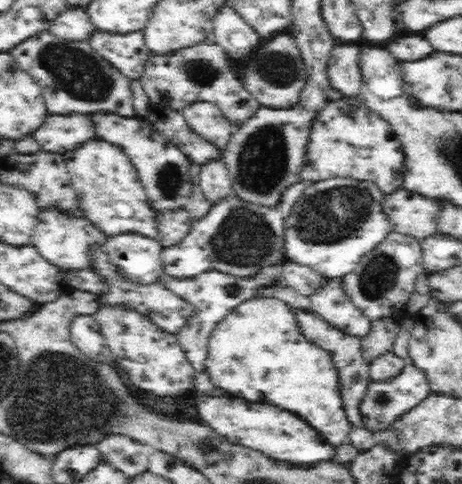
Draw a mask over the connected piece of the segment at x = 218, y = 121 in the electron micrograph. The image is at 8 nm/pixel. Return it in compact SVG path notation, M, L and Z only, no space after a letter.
M201 101L186 106L180 113L187 124L206 141L220 151L227 148L235 127L217 105Z

